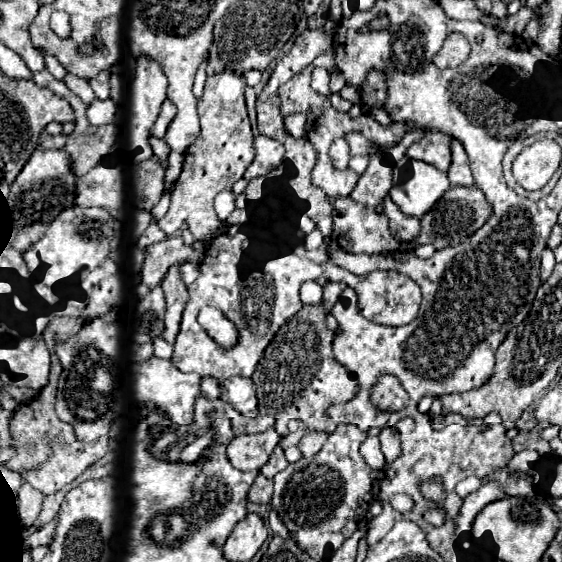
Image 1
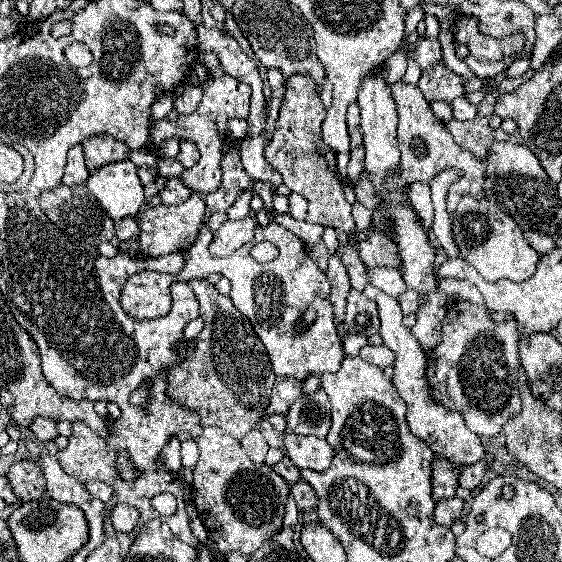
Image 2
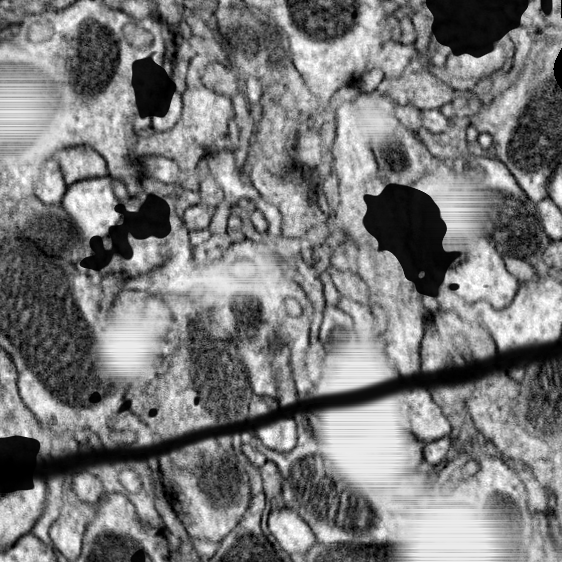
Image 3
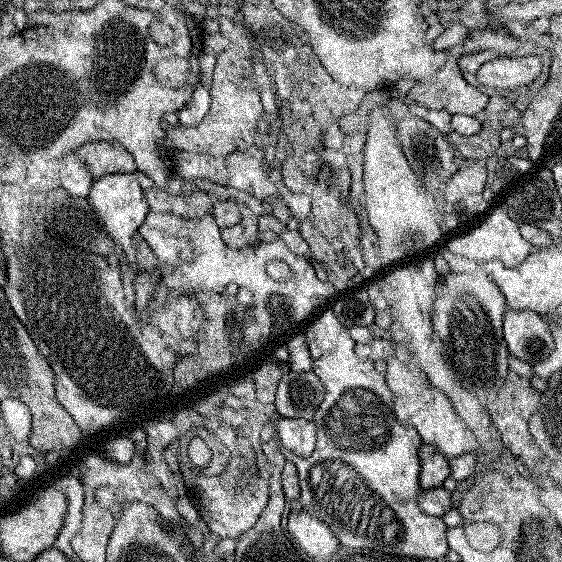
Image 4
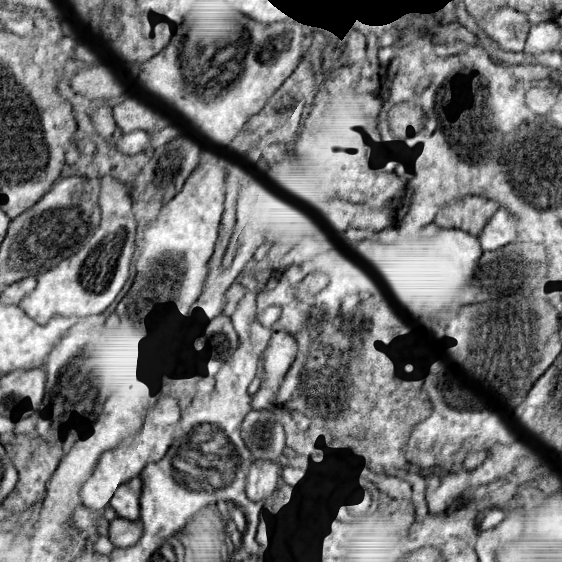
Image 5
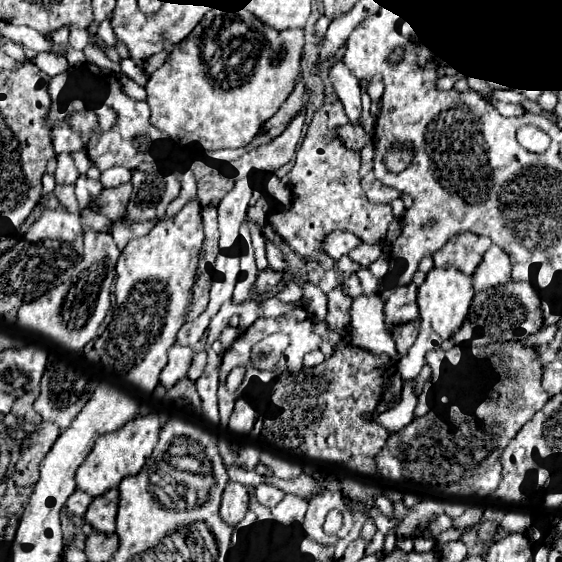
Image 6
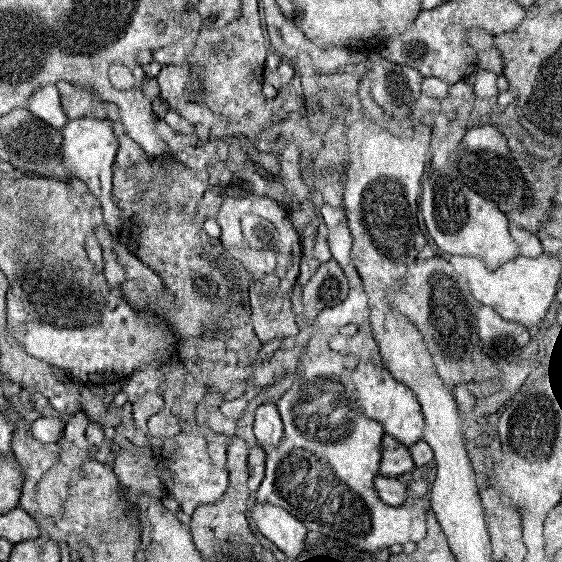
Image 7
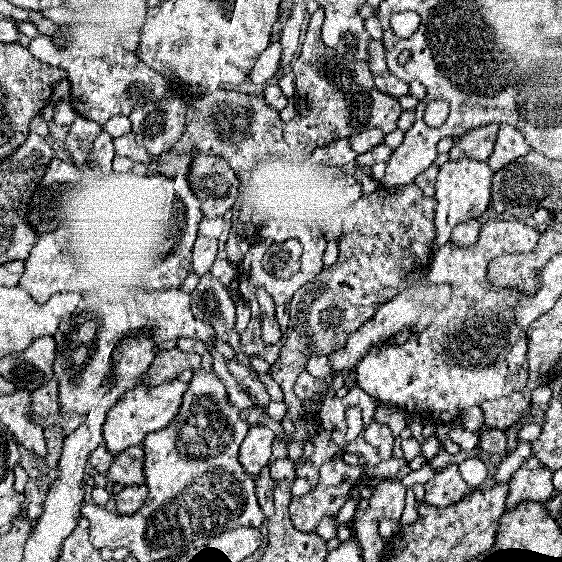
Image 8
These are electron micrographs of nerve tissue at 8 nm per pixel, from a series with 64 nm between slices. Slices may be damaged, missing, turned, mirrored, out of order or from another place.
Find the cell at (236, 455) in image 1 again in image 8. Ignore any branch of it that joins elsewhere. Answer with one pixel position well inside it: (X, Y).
(257, 449)

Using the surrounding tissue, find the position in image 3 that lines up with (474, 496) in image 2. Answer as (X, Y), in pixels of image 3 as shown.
(439, 470)

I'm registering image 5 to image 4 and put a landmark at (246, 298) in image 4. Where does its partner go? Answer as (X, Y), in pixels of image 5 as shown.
(348, 308)

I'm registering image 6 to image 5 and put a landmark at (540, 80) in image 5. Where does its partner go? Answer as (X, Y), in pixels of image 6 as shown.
(530, 118)

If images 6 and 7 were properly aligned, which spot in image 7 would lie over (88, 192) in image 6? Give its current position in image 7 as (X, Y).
(462, 104)

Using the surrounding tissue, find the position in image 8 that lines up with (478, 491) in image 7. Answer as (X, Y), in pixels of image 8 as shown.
(31, 523)

